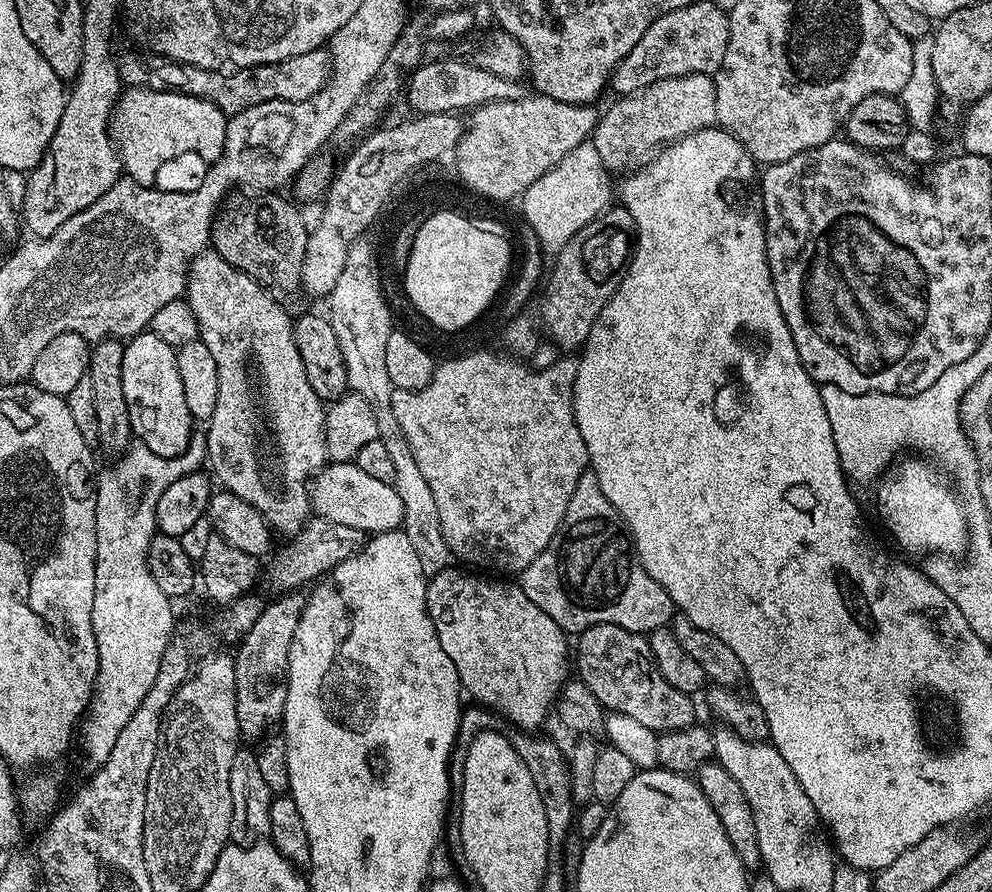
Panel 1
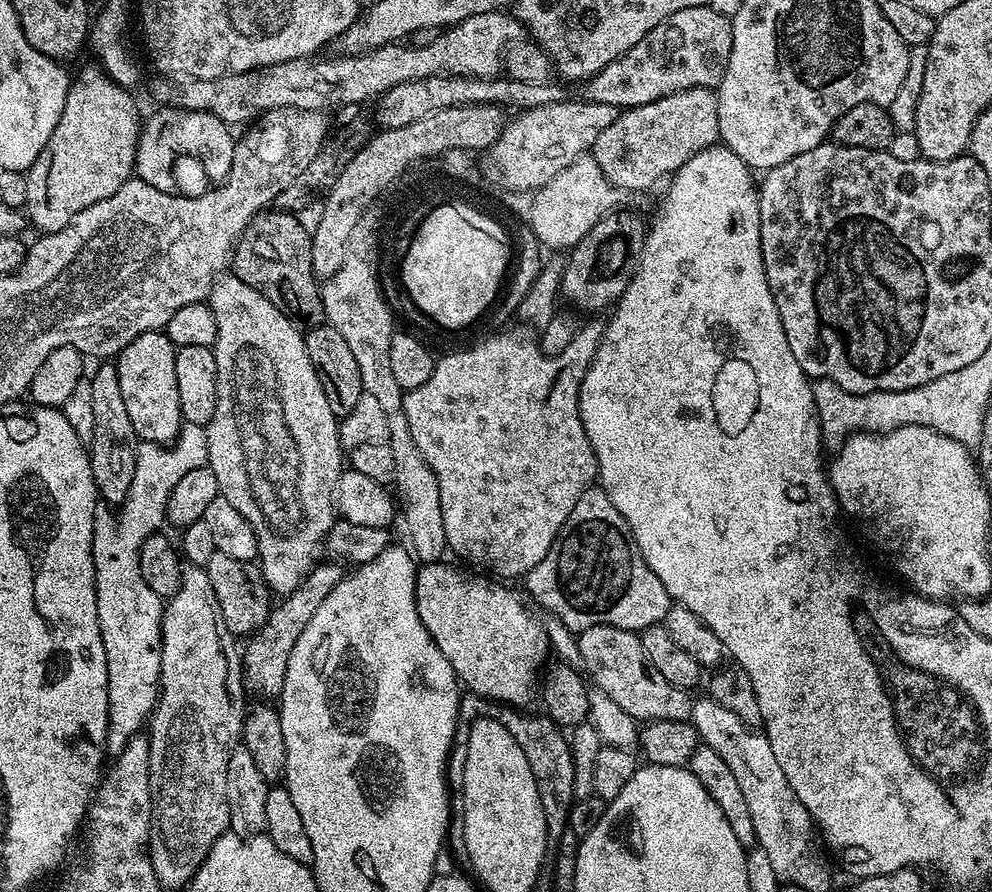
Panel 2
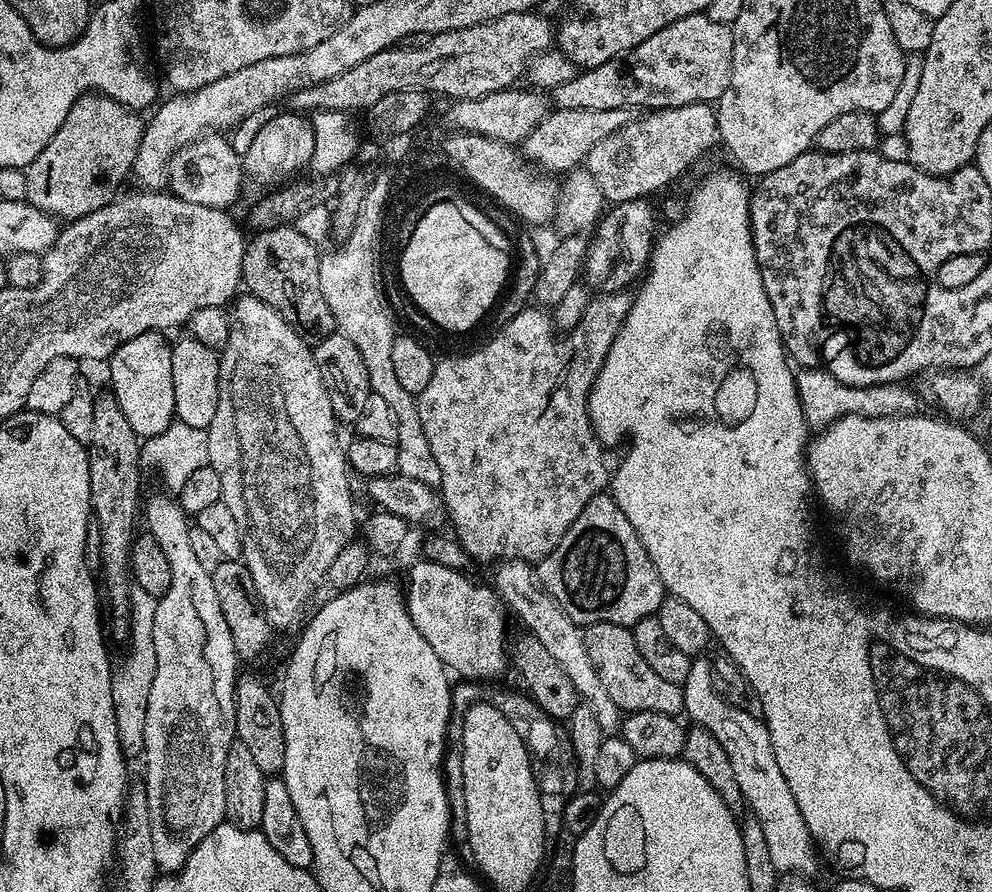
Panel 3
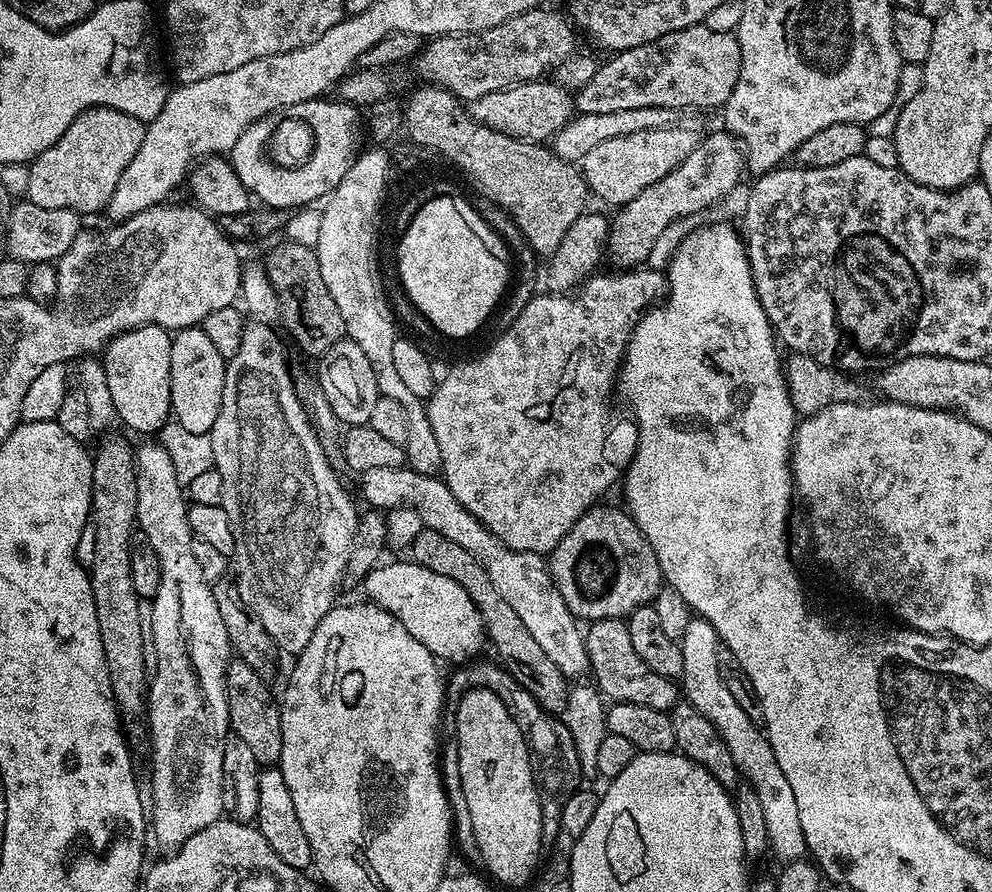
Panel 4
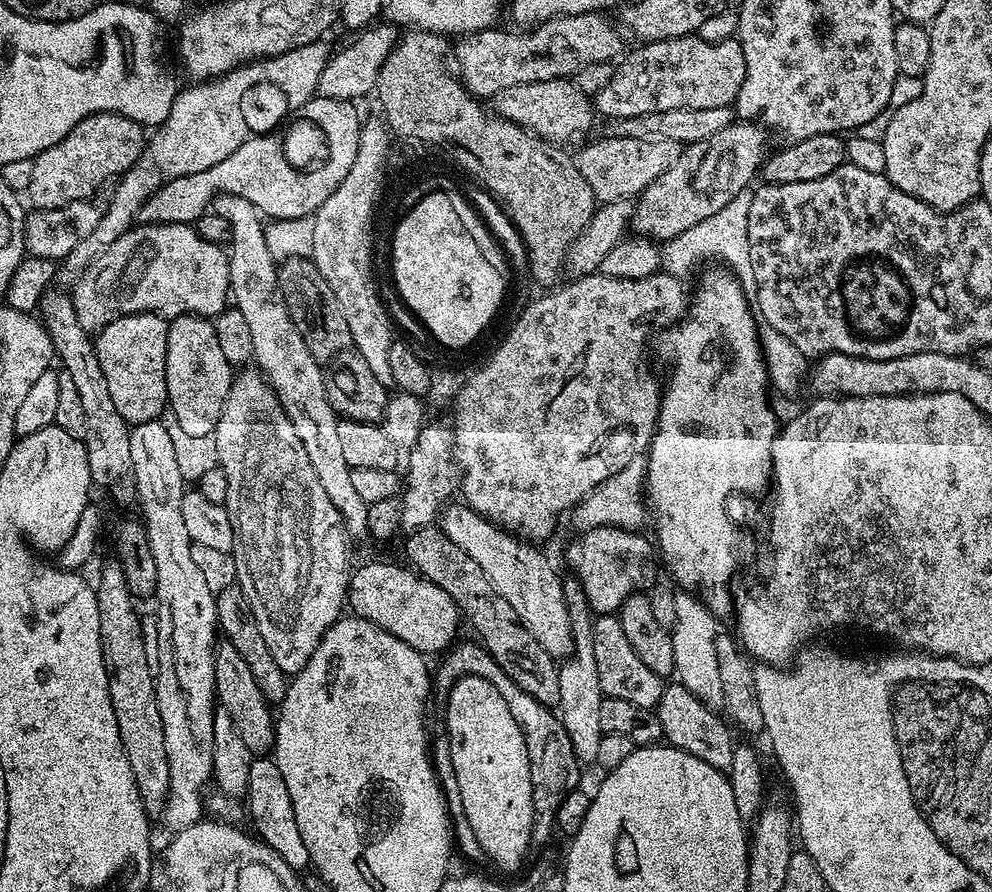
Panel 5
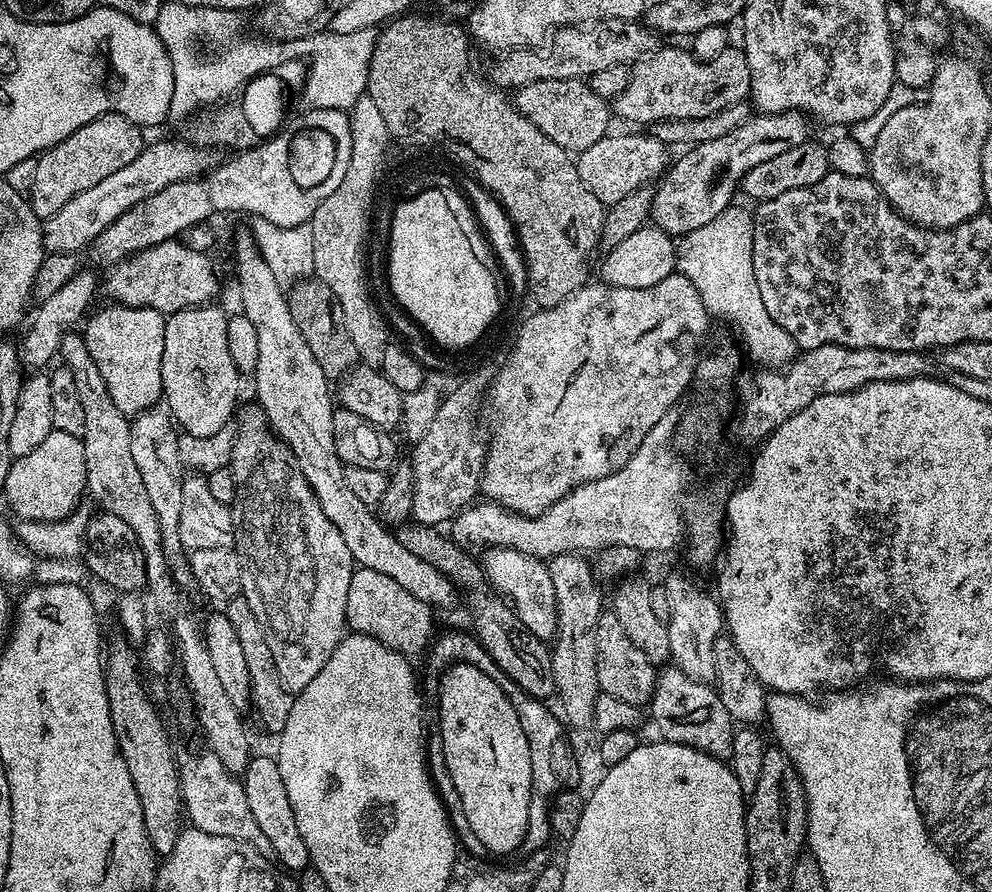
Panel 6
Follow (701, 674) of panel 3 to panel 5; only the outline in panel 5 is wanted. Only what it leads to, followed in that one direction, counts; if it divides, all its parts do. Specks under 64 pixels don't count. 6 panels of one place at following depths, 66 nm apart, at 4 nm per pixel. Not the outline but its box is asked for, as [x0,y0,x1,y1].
[670,590,723,710]

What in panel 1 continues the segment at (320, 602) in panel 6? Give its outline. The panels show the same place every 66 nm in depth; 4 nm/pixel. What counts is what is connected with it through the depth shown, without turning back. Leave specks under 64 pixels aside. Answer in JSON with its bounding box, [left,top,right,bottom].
[186,250,329,538]

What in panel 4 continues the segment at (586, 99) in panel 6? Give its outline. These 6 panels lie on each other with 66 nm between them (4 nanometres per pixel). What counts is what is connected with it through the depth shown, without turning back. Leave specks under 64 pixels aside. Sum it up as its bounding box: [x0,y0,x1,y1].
[470,78,574,142]

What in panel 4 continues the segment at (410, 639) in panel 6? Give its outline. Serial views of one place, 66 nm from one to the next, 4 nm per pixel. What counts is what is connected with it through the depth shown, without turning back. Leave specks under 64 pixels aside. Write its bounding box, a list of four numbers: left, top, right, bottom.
[362,559,486,666]

